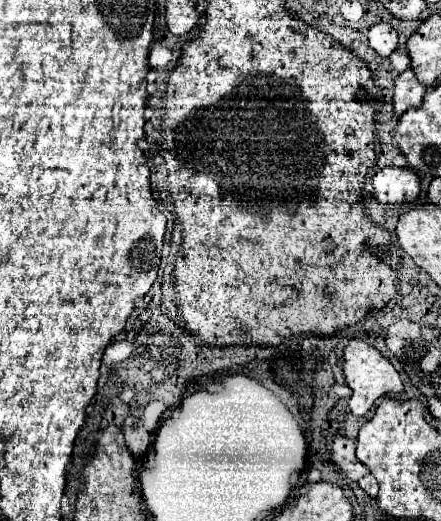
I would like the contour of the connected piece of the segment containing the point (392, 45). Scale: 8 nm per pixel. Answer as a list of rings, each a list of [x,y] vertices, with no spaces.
[[[380,22],[380,24],[374,24],[368,32],[368,40],[370,40],[370,46],[380,54],[380,56],[390,56],[396,48],[398,48],[398,36],[396,36],[396,30],[386,24],[386,22]]]

